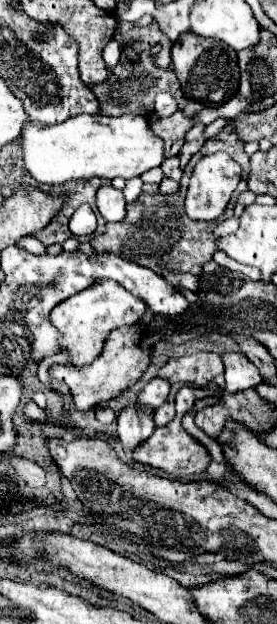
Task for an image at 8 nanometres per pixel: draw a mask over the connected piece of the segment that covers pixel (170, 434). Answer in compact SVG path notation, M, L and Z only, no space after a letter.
M182 386L176 392L176 416L174 416L174 420L170 424L162 426L162 428L156 428L154 434L134 450L134 460L144 464L144 466L158 468L158 470L162 470L166 474L172 474L176 478L188 478L188 476L192 476L196 472L204 472L208 468L208 464L210 464L210 454L182 426L182 418L194 406L194 402L196 402L194 390L190 386Z

